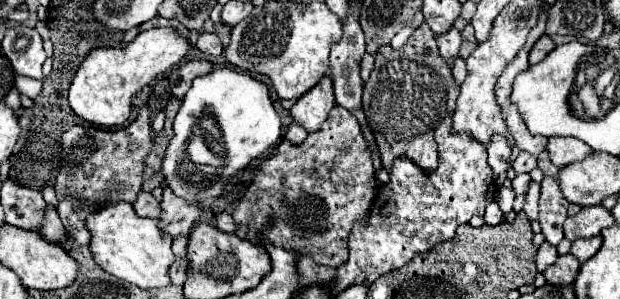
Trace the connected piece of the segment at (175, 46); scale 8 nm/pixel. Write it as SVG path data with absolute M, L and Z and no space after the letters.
M172 27L158 29L158 37L150 37L150 31L144 31L136 35L136 39L126 47L92 49L76 71L74 81L68 89L68 105L78 117L88 123L94 123L98 127L122 127L130 117L132 97L150 85L150 81L182 63L188 49L190 41Z

